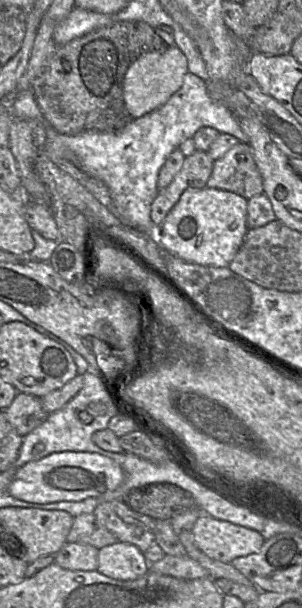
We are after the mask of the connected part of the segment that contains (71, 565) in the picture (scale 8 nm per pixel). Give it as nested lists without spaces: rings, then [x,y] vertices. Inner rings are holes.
[[[66,542],[55,554],[55,563],[68,570],[94,571],[98,568],[98,550],[88,544]]]

